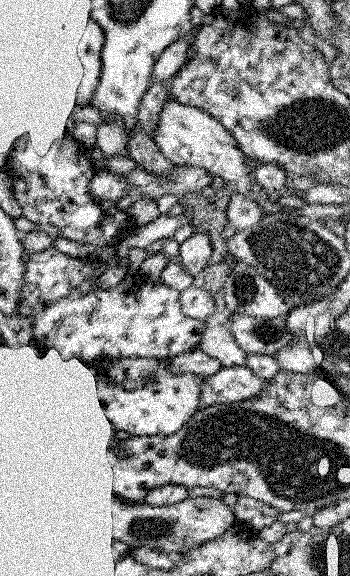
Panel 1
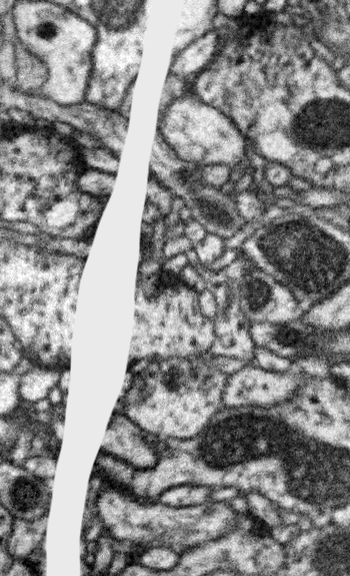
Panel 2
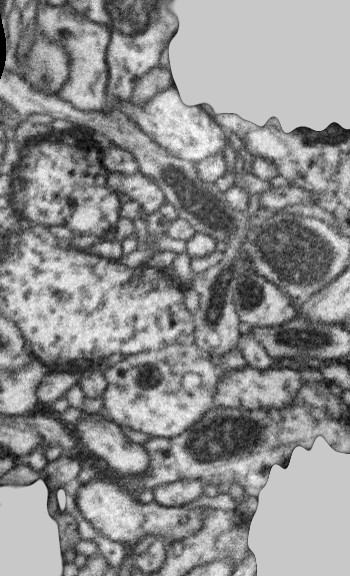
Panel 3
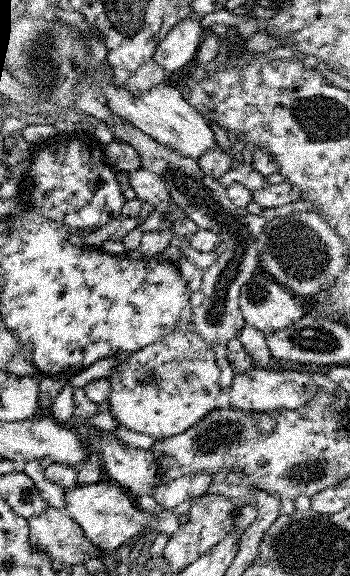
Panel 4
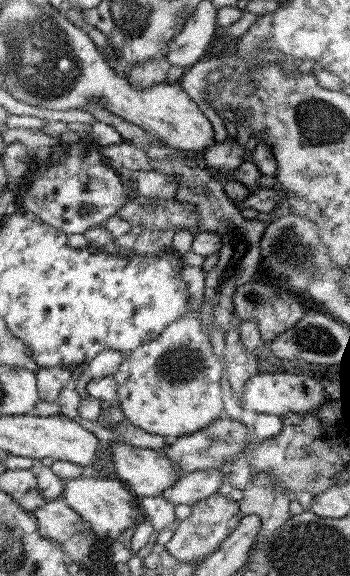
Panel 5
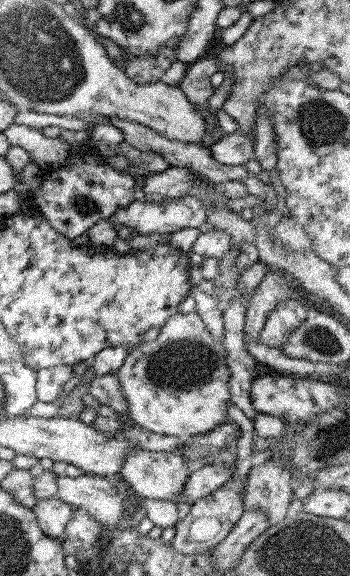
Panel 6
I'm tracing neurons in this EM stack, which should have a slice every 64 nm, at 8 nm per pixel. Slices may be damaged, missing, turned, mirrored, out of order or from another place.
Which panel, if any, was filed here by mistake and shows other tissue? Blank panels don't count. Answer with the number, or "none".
none

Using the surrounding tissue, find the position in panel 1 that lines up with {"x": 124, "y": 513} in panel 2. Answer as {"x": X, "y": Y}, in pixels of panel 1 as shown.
{"x": 116, "y": 512}

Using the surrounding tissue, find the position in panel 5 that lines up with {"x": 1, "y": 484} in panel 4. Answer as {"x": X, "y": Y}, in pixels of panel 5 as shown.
{"x": 7, "y": 480}

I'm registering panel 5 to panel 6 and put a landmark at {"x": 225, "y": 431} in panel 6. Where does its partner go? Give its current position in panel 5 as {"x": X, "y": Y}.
{"x": 225, "y": 431}

